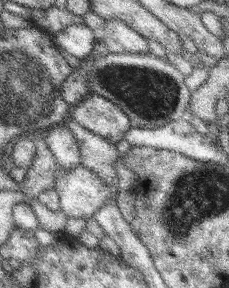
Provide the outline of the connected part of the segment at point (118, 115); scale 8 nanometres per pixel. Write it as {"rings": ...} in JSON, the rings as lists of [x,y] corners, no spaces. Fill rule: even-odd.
{"rings":[[[96,94],[72,107],[68,118],[113,143],[131,127],[129,116],[117,104]]]}

